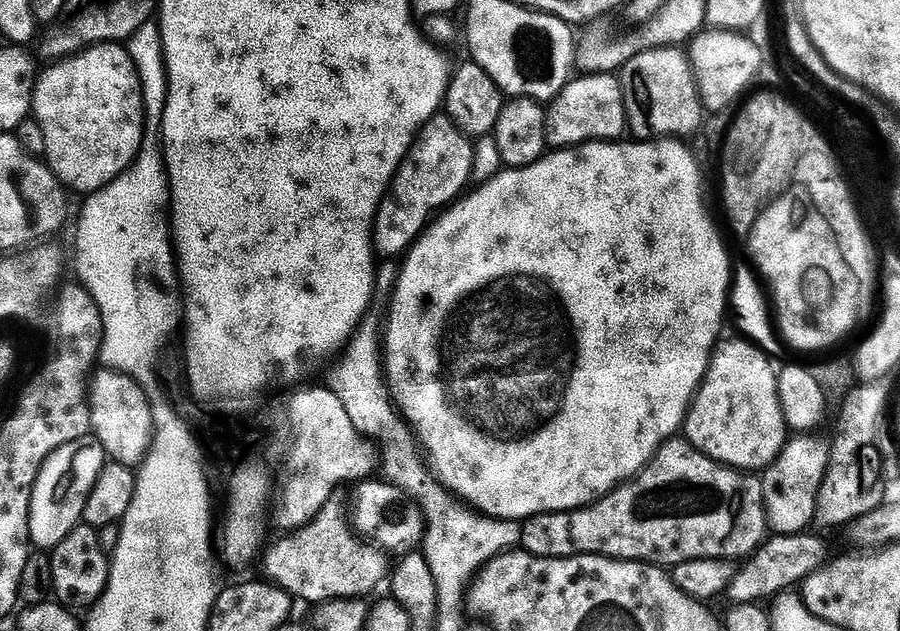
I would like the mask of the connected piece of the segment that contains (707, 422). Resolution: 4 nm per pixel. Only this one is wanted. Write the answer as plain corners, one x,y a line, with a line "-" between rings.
725,339
713,351
708,373
684,417
682,432
695,448
719,464
737,470
764,470
780,457
790,429
784,422
773,361
755,343
741,339

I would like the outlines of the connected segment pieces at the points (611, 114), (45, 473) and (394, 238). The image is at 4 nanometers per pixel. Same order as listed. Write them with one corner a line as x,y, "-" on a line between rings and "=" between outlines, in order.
580,74
547,105
548,142
553,149
563,150
593,142
616,142
628,128
624,91
612,74
=
54,450
42,466
32,491
32,505
28,519
29,541
41,551
50,552
74,531
84,518
84,507
96,484
88,484
88,472
64,472
64,451
=
446,114
431,116
424,123
376,211
372,242
379,255
381,252
384,256
400,258
411,249
433,217
469,187
475,153
473,137
467,136

